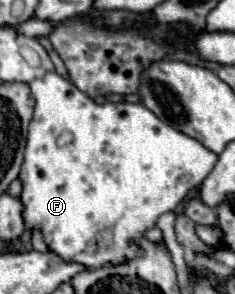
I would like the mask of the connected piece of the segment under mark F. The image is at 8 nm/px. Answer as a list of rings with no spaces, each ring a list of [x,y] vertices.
[[[47,72],[43,78],[33,80],[31,82],[31,94],[33,94],[33,100],[35,100],[35,114],[33,114],[31,124],[29,124],[25,160],[23,160],[23,168],[21,168],[21,174],[19,174],[19,178],[23,182],[21,200],[23,200],[23,206],[25,206],[25,212],[23,212],[25,226],[27,228],[41,228],[49,250],[53,250],[55,254],[59,254],[67,262],[81,262],[89,270],[101,268],[105,264],[119,264],[119,262],[125,262],[129,258],[139,256],[141,250],[133,244],[133,240],[141,238],[145,230],[155,226],[155,220],[161,214],[175,210],[181,204],[181,200],[185,198],[185,194],[205,180],[205,176],[213,170],[213,166],[219,158],[215,152],[209,152],[201,142],[193,140],[191,136],[185,136],[183,132],[177,132],[175,128],[169,128],[153,112],[149,112],[143,104],[129,104],[129,102],[95,104],[89,96],[85,96],[81,90],[77,90],[75,84],[61,78],[57,72]]]

